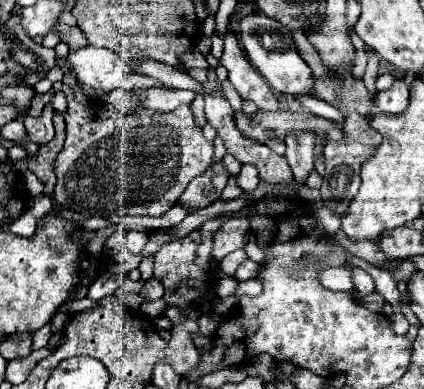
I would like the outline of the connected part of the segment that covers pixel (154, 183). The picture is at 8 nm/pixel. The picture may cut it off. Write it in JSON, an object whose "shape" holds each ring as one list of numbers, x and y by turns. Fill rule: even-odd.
{"shape":[[64,84,62,90,68,102,68,110,64,112,66,140,54,160,54,174,58,180,50,198,54,206,70,210,72,218,120,218,122,212,128,212,128,216,160,218,178,204,188,182,202,174,212,162,214,144,204,138,188,104,182,104,172,112,154,112,150,108,136,106,130,114,122,116,112,104,78,102,68,84]]}

